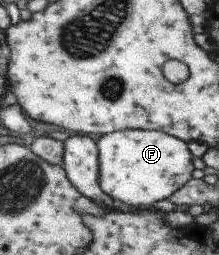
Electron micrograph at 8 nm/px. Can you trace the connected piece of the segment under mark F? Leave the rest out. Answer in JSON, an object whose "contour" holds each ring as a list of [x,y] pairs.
{"contour":[[[130,129],[99,138],[100,184],[104,192],[129,205],[152,206],[176,194],[194,177],[195,158],[187,141],[167,132]]]}

